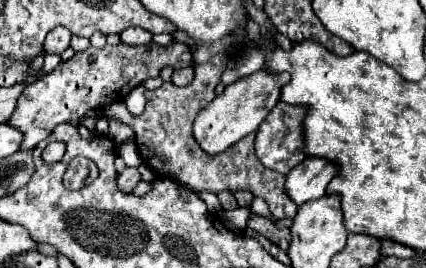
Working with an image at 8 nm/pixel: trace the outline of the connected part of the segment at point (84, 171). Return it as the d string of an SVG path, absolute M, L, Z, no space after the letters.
M76 157L68 163L68 169L64 173L64 187L66 189L86 187L88 183L92 183L92 179L96 179L96 175L98 175L98 169L90 159Z

